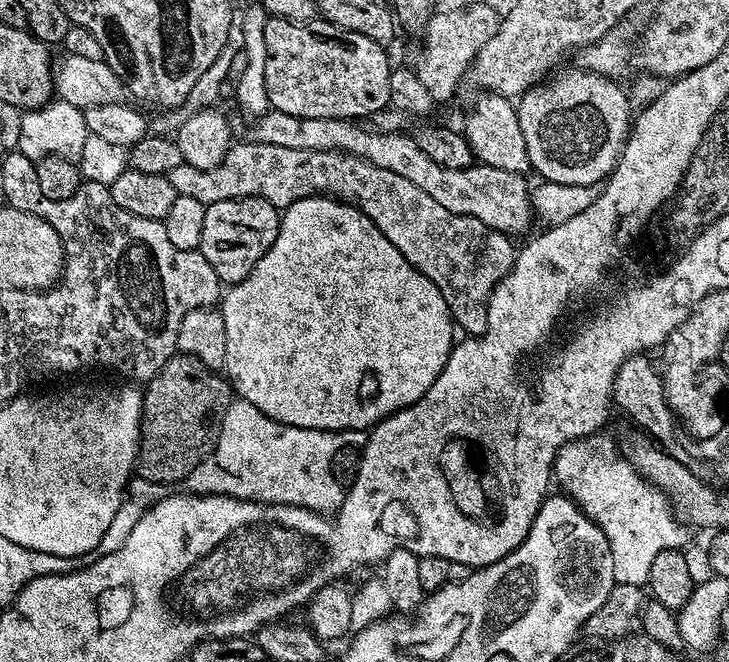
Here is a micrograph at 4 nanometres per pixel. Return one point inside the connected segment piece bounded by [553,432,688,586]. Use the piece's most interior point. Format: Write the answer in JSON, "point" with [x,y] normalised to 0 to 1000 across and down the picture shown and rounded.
{"point":[877,789]}

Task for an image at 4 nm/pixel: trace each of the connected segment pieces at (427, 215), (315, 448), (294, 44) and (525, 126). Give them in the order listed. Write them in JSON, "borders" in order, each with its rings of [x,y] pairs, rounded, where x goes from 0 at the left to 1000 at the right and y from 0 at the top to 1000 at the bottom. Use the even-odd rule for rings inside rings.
{"borders":[[[[320,216],[317,227],[305,239],[299,251],[288,257],[272,257],[272,251],[261,251],[251,246],[239,251],[239,257],[230,260],[233,281],[239,281],[243,296],[255,295],[267,304],[281,310],[306,302],[325,302],[339,296],[357,296],[365,305],[370,305],[381,317],[388,317],[421,296],[438,296],[440,293],[454,296],[457,302],[468,302],[471,308],[483,308],[557,390],[557,396],[567,399],[601,438],[606,438],[606,450],[612,450],[612,462],[617,468],[621,485],[632,488],[649,509],[664,506],[669,492],[669,452],[672,444],[683,432],[683,426],[705,402],[709,376],[693,352],[678,347],[656,329],[645,329],[639,323],[623,323],[623,317],[612,317],[584,293],[584,287],[573,287],[568,275],[551,269],[551,263],[540,263],[540,257],[524,257],[524,251],[513,251],[502,239],[491,239],[479,230],[449,230],[447,227],[403,227],[398,221],[376,221],[374,218]]],[[[324,601],[302,634],[288,681],[258,719],[257,742],[276,749],[320,749],[328,755],[353,755],[355,761],[406,761],[428,773],[455,776],[465,769],[475,748],[468,727],[455,715],[455,693],[469,675],[465,653],[443,653],[410,647],[372,634],[343,607]]],[[[368,27],[362,44],[365,142],[377,168],[409,178],[488,184],[534,162],[539,98],[519,63],[438,27],[421,33]]],[[[800,106],[783,107],[771,110],[764,121],[753,119],[739,130],[726,133],[712,147],[706,166],[716,208],[722,208],[724,246],[733,260],[735,254],[741,269],[753,278],[802,284],[811,278],[822,279],[845,255],[845,246],[850,243],[850,233],[856,227],[856,216],[861,211],[870,169],[863,162],[863,140],[856,133],[850,134],[844,119]]]]}

